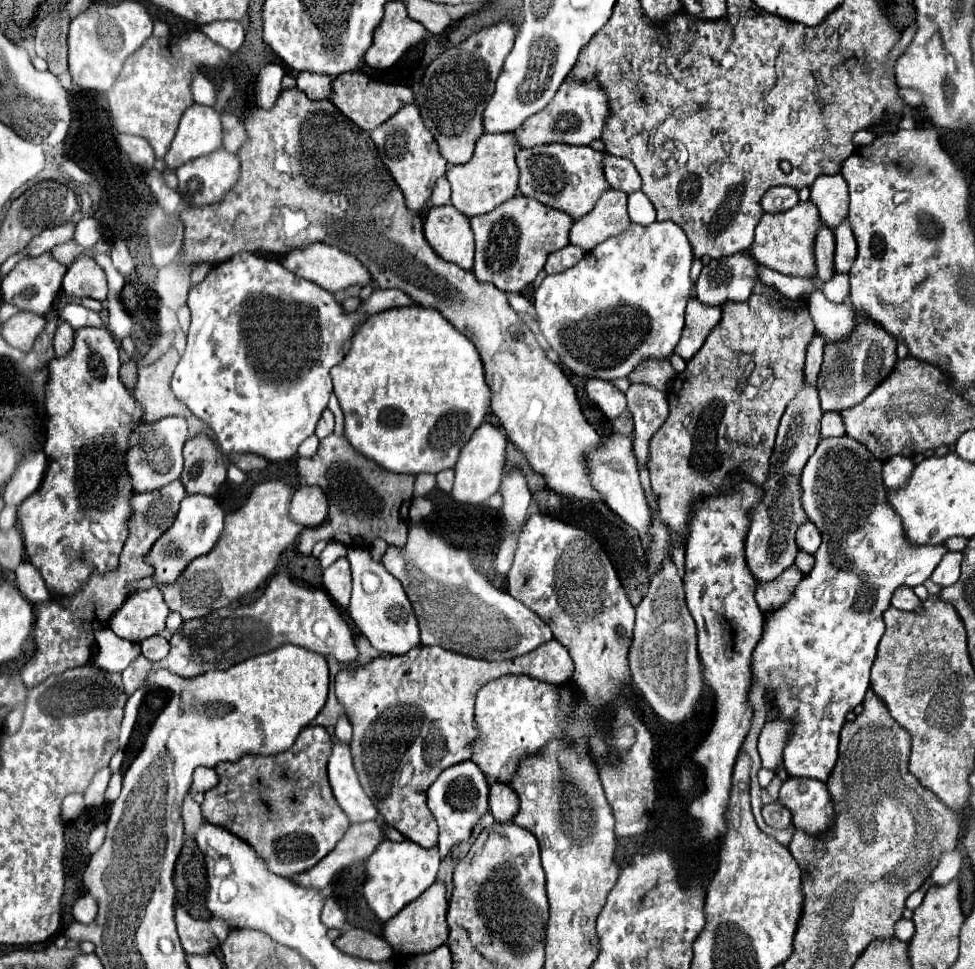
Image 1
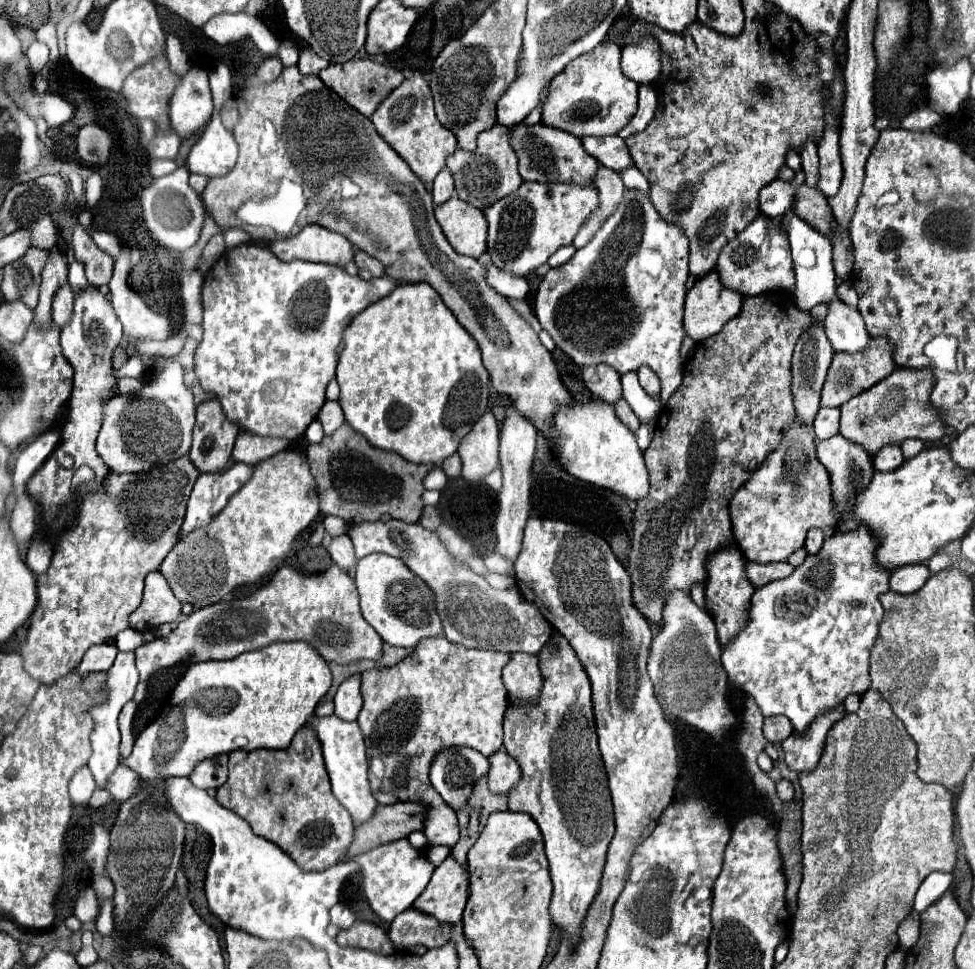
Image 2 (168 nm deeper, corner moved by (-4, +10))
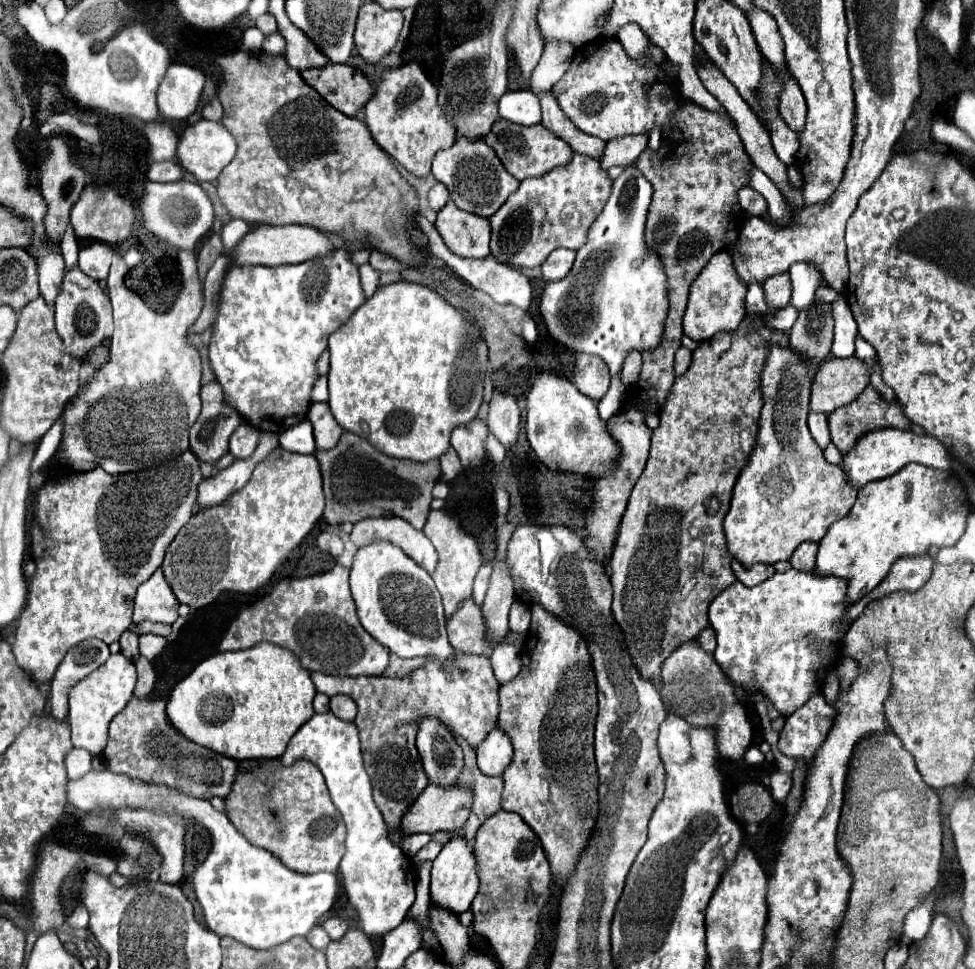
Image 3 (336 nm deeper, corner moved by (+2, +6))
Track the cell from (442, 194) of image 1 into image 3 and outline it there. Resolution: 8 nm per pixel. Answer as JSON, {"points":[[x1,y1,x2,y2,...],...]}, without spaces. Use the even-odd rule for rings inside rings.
{"points":[[438,182,438,184,430,190,428,200,430,200,430,208,432,208,432,210,438,212,440,208,444,208,446,202,448,202,448,190,446,190,446,186]]}

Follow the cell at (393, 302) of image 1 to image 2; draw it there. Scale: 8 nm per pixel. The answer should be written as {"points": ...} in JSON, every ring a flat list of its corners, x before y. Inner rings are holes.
{"points":[[242,244,238,248,226,250,226,254,206,274,206,284,204,284,204,292,202,292,202,298,204,298,204,324,202,324,204,326,204,338,198,344,196,358,194,358,196,360,196,376,198,376,200,384,202,384,202,388,206,388,214,396,218,396,218,400,220,400,220,404,224,408,224,414,230,418,230,422,234,422,240,428,244,428,246,432,252,432,252,434,258,434,258,436,296,440,296,438,300,438,304,434,308,424,316,418,322,404,326,402,324,392,326,392,326,386,334,378,334,372,336,372,336,348,338,348,338,344,342,340,344,328,364,308,378,302,380,298,388,296,394,290,394,286,396,284,390,282,388,278,372,278,370,282,366,282,360,276,350,276,340,266,316,264,316,262,304,262,304,260,282,262,268,248,262,248,262,246,256,246,256,244]]}

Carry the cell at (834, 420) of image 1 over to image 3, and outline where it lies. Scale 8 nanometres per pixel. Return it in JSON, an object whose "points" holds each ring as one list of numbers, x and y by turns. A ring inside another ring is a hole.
{"points":[[810,412,808,414,808,428,812,438,820,448,826,448,830,444,830,428,828,428,828,416,820,412]]}

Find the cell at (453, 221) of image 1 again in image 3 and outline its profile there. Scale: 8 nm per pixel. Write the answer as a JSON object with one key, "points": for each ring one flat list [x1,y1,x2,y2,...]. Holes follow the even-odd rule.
{"points":[[448,202,436,218,436,230,444,244,458,256,484,258,490,254,490,224,486,218,462,212]]}

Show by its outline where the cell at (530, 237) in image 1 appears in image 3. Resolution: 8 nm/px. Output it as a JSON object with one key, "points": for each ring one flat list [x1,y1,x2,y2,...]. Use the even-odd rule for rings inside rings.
{"points":[[574,154,572,162,564,168,554,168,540,178,522,180,518,190,508,196,504,206,500,206,498,212,492,218,488,218,490,228,492,228,490,254,498,262,512,266,512,268,536,268,556,248,578,250,586,242,590,224,602,212,602,208,610,196,610,186,612,186,612,182,610,182,608,174,604,170,600,170,600,162,592,162,592,158,580,158,580,154]]}

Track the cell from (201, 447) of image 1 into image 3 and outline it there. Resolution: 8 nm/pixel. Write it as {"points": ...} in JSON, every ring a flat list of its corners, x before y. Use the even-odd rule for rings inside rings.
{"points":[[218,382,206,384,200,398,202,412,190,428,190,450,200,462,216,464,228,452,228,438,242,424,242,418,228,408]]}

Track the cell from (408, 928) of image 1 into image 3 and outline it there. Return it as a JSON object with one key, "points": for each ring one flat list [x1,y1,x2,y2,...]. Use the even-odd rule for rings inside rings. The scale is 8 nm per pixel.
{"points":[[456,836,452,842,448,842,440,850,440,854,434,860,432,884,430,884,430,904,440,906,440,908,454,912,454,914,462,914,470,908,476,892,478,892,478,876,476,876,474,854,468,848,468,844]]}

